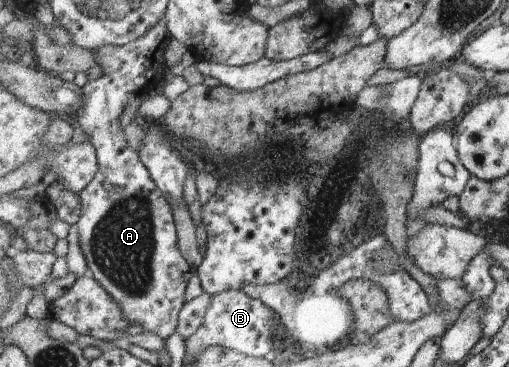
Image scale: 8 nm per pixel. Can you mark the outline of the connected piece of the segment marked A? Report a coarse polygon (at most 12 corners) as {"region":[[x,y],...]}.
{"region":[[164,17],[97,48],[76,116],[100,166],[76,224],[87,268],[169,338],[195,271],[174,208],[119,124],[168,79]]}

